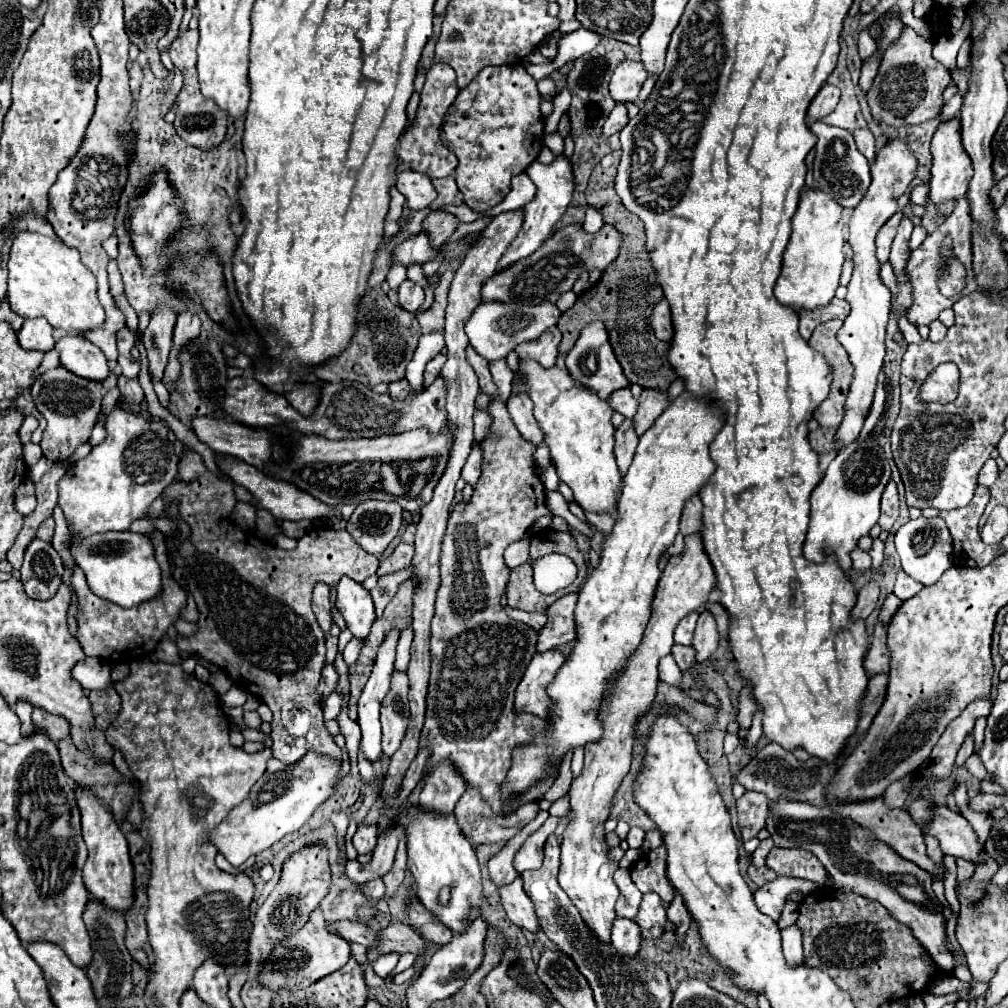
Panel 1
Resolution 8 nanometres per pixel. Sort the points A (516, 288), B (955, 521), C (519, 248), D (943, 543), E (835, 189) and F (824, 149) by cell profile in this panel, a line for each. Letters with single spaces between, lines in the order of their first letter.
A
B
C
D
E F

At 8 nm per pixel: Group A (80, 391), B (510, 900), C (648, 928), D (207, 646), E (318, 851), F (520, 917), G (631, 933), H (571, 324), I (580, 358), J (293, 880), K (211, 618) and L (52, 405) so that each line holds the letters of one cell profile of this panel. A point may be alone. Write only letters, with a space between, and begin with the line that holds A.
A L
B F
C
D K
E J
G
H
I

